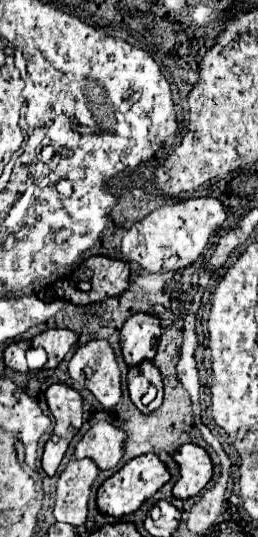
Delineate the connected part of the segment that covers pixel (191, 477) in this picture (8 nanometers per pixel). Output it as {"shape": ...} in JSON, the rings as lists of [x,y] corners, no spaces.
{"shape":[[[182,444],[174,454],[172,454],[174,462],[180,468],[180,478],[172,488],[174,498],[192,498],[196,496],[206,482],[212,478],[212,460],[206,454],[206,450],[202,450],[196,444]]]}

